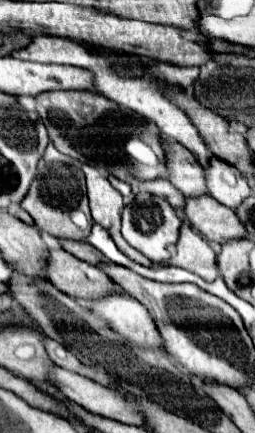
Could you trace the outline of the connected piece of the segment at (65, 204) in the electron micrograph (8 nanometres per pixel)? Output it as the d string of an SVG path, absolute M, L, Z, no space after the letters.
M72 170L66 176L48 176L48 178L36 178L32 182L30 192L26 194L26 198L20 202L20 206L34 218L36 226L56 238L64 236L64 238L72 238L72 240L86 240L88 232L78 228L72 220L70 220L70 212L74 208L86 212L88 220L90 218L90 210L88 210L88 196L86 196L86 180L84 180L84 172L80 170Z

